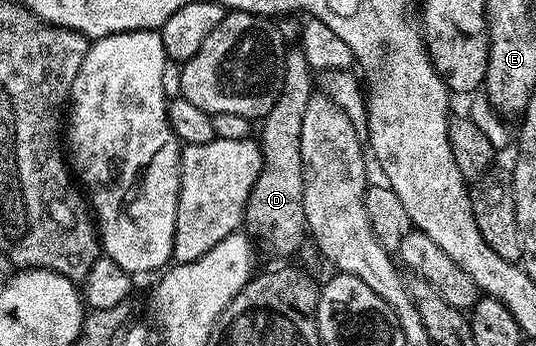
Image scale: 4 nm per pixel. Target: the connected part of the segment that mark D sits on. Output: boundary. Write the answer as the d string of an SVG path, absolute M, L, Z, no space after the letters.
M289 50L284 56L284 80L278 93L278 101L274 101L270 113L264 116L258 127L258 142L264 160L262 173L258 173L258 181L254 181L254 189L244 210L244 223L253 236L261 235L264 239L272 239L272 251L276 255L292 255L303 245L304 239L306 243L300 138L302 117L314 93L312 76L314 71L309 67L302 51Z

